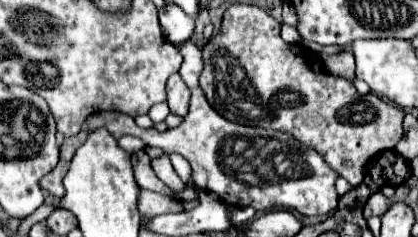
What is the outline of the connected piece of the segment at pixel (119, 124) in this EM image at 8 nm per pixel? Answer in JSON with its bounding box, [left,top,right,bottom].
[86,41,338,217]

